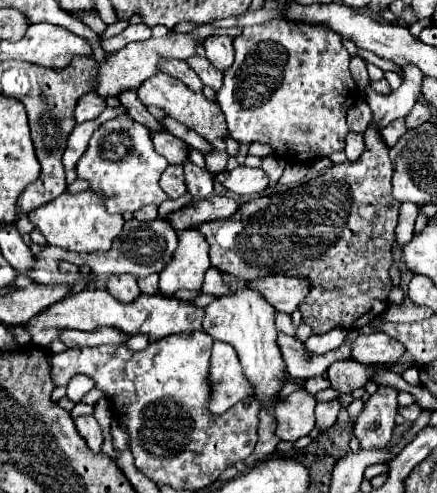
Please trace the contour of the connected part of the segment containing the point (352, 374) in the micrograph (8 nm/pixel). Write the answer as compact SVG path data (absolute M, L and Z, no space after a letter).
M353 359L335 361L327 371L331 389L339 393L353 393L357 387L363 387L369 381L369 375L369 365L357 363Z

